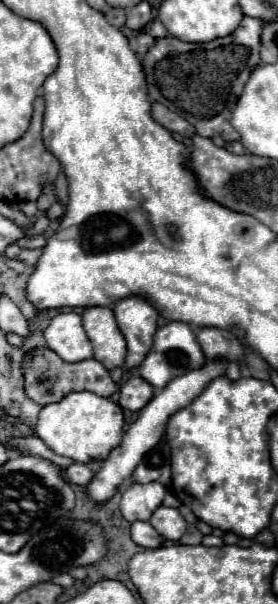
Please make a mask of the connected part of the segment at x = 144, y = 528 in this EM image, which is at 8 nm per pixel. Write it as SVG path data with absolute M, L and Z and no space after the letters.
M134 521L132 523L132 541L146 547L146 549L154 549L164 543L162 535L158 535L158 531L154 531L154 527L148 521Z

